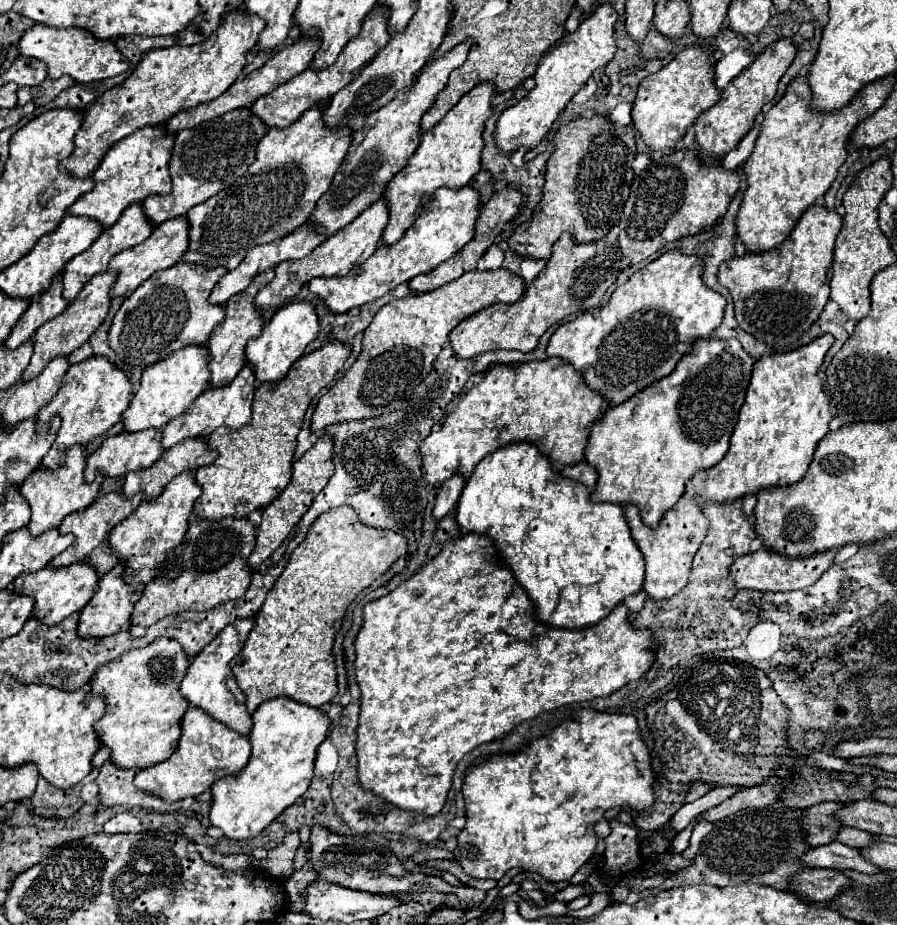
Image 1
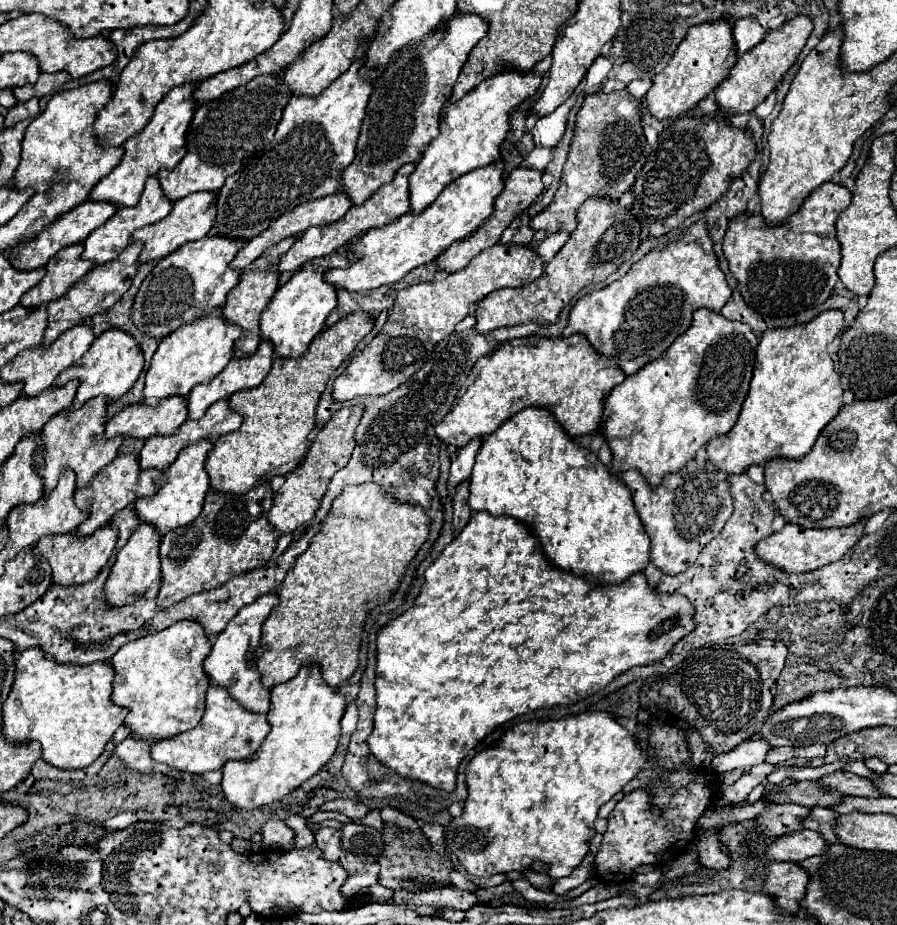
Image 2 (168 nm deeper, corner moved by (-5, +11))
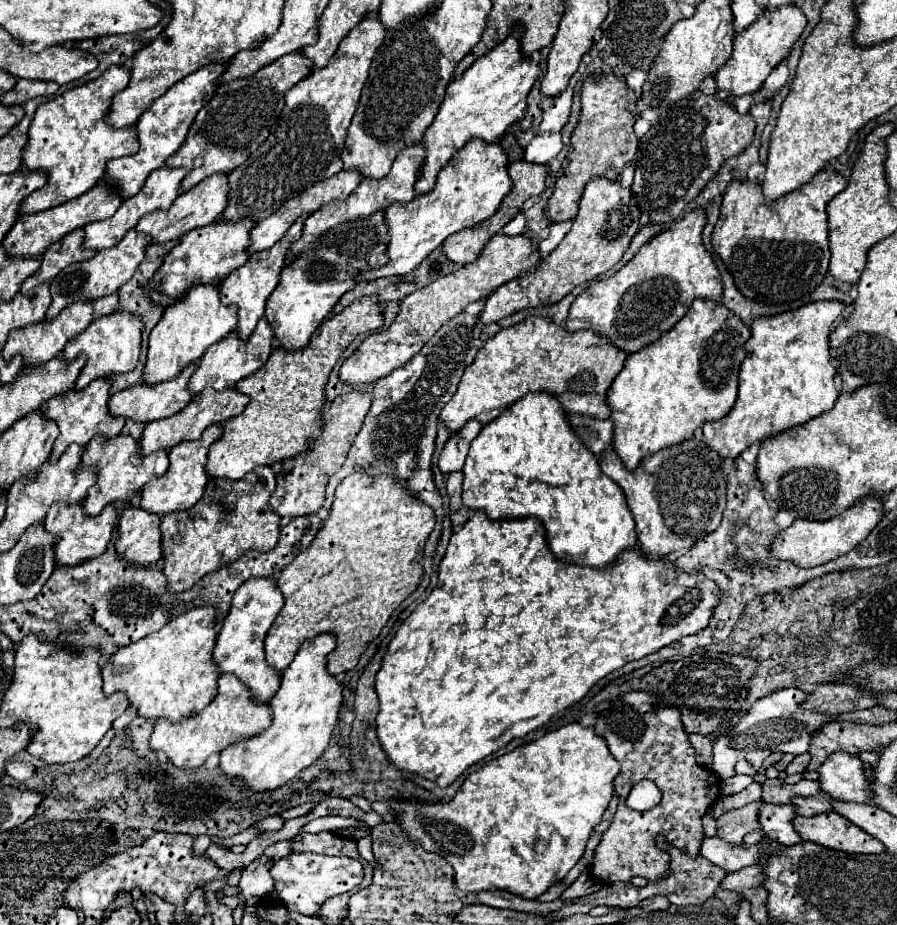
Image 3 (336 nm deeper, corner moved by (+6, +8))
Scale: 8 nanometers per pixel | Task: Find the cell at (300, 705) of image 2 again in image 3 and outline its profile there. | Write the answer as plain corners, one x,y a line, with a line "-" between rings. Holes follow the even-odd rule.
317,635
307,639
293,663
281,673
281,687
275,693
275,697
269,701
271,713
273,713
273,725
267,727
267,731
261,731
259,735
255,735
255,739
245,739
243,743
235,743
233,751
223,751
221,753
221,761
219,761
219,769
227,775
227,777
237,777
241,781
245,781
245,795
253,795
253,793
263,793
263,791
273,791
283,787
287,781
291,781
299,771
303,771
305,767
313,765
327,749
333,729
337,725
337,715
341,709
341,701
343,701
343,687
337,683
335,677
331,677
327,673
327,653
333,651
335,647
335,637
333,635

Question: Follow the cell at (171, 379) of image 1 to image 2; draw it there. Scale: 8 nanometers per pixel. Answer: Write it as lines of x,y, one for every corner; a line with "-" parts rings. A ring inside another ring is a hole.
218,308
214,316
206,316
206,320
198,320
198,324
186,324
186,328
178,328
174,336
166,336
166,340
160,342
146,372
144,402
156,406
158,400
174,394
188,396
196,384
206,384
212,380
230,362
230,352
234,352
234,340
238,340
238,336
238,328
222,320
222,308

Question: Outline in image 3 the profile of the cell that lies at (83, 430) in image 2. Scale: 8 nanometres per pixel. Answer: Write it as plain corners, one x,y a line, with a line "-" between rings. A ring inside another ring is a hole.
101,379
99,383
91,383
91,387
87,387
87,391
79,391
79,395
75,395
75,391
71,389
67,395
59,395
59,399
51,399
51,403
47,403
47,409
43,411
43,419
53,421
59,427
59,437
49,455
49,463
57,463
61,453
71,443
85,447
93,437
101,435
105,439
115,439
121,433
125,419
111,419
111,415
107,415
109,411
107,409
107,399
109,399
107,383
109,383
107,379

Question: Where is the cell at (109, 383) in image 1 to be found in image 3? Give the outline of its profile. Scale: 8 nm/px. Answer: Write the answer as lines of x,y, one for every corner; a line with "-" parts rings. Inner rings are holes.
121,311
107,315
107,317
99,317
93,323
89,323
83,335
79,335
79,339
71,341
63,349
63,359
67,363
77,359
79,355
87,357
87,363
75,381
75,391
85,389
95,379
107,379
117,373
133,371
139,361
139,353
141,353
141,329
143,329
141,319
133,317
131,313
121,313

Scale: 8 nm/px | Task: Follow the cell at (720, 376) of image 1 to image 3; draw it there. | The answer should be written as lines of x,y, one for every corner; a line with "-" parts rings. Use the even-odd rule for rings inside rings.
695,299
687,315
671,329
659,343
643,347
639,355
629,355
625,367
615,377
607,393
607,405
613,421
613,451
621,457
629,471
635,471
639,463
665,447
679,445
693,437
693,431
707,421
723,419
737,399
737,375
741,361
745,359
745,341
749,339
749,327
717,301

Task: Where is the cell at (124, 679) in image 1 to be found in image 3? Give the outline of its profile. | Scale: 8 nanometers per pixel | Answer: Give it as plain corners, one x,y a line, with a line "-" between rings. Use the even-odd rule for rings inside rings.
199,607
179,615
159,633
143,637
109,657
103,673
103,693
127,693
137,715
179,723
197,715
211,703
217,691
219,671
211,659
215,645
215,609

